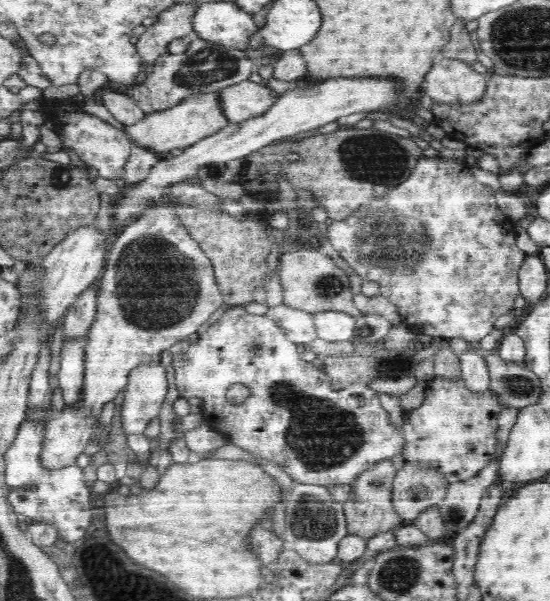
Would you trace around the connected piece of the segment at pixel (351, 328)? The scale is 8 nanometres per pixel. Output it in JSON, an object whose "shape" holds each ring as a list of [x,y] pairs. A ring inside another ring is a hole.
{"shape":[[[318,312],[312,318],[319,339],[328,342],[350,341],[356,334],[356,318],[344,312]]]}

